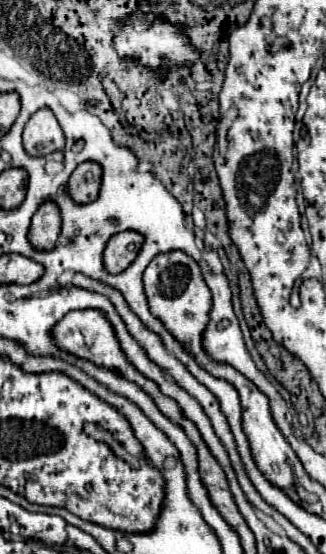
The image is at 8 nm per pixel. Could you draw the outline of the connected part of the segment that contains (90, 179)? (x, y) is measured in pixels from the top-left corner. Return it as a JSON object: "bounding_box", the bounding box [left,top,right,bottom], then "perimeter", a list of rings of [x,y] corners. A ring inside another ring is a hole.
{"bounding_box":[67,161,101,205],"perimeter":[[[87,161],[87,163],[81,163],[71,173],[67,183],[67,193],[75,203],[85,205],[97,199],[99,185],[101,185],[101,167],[93,161]]]}

